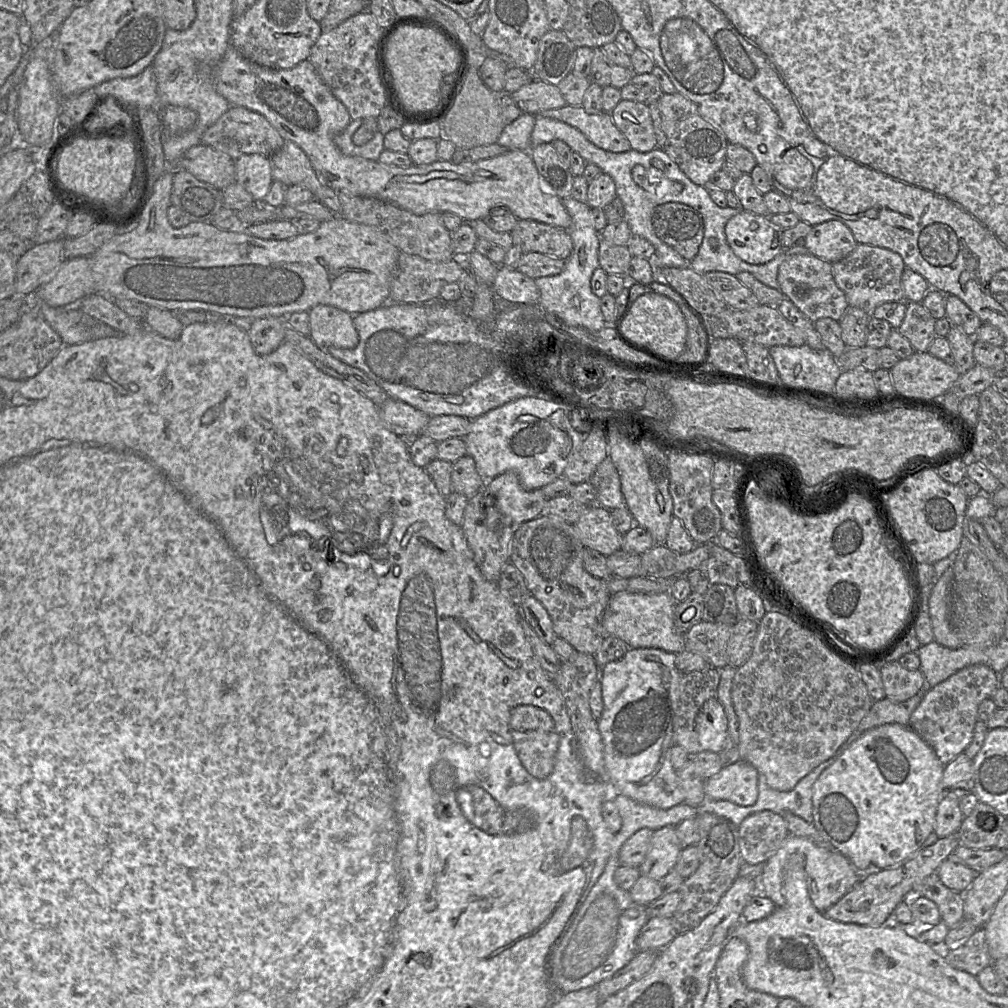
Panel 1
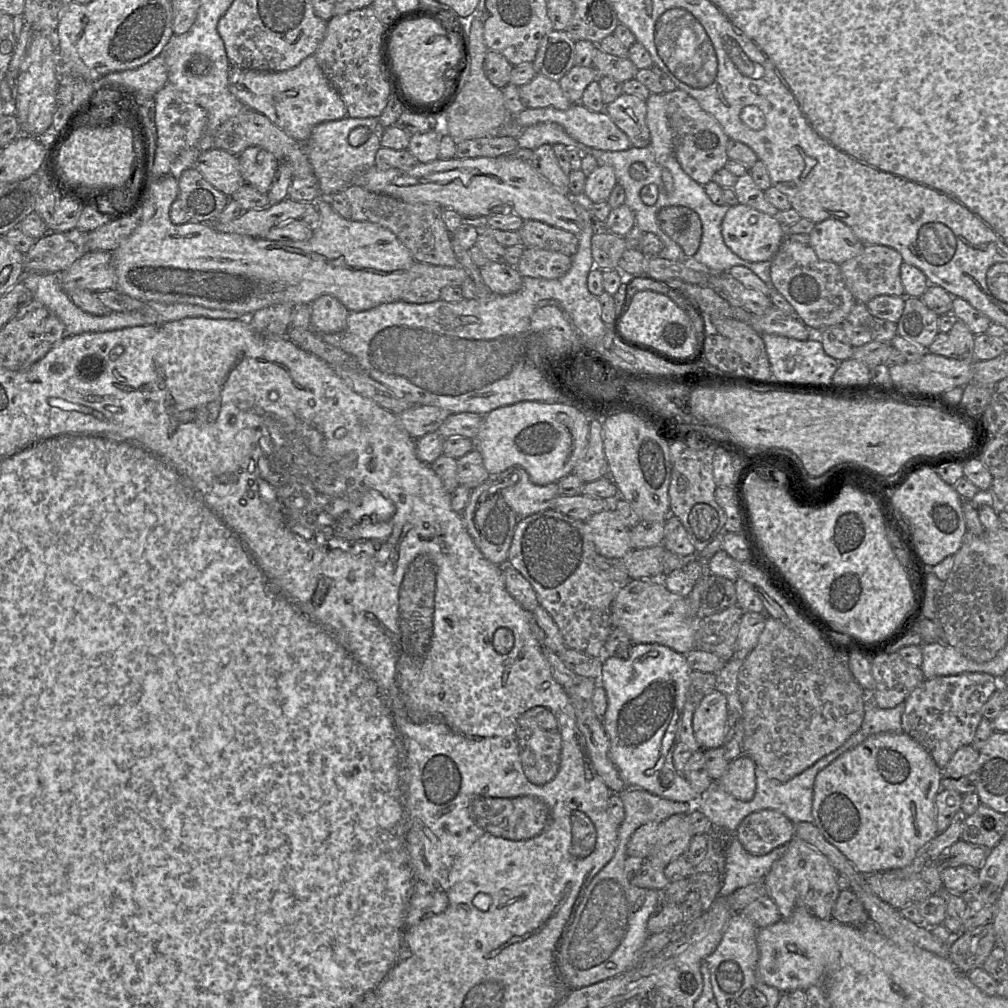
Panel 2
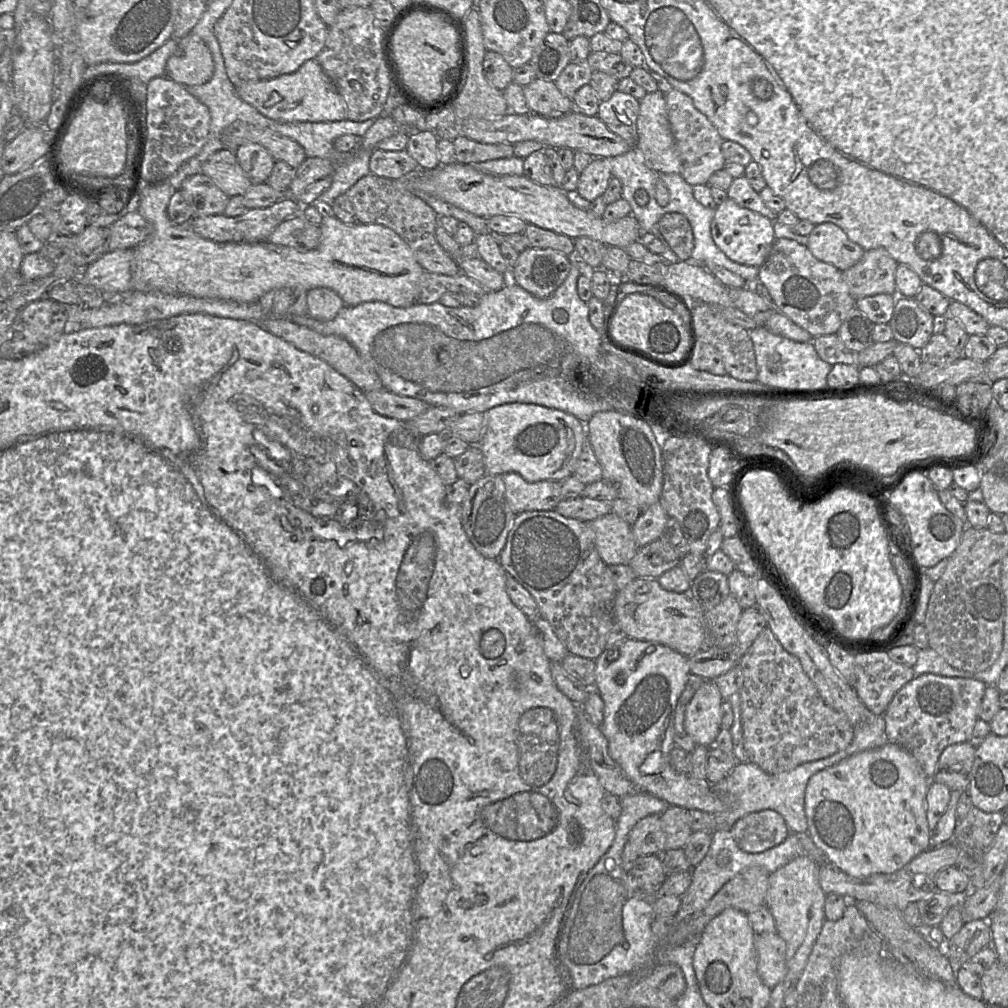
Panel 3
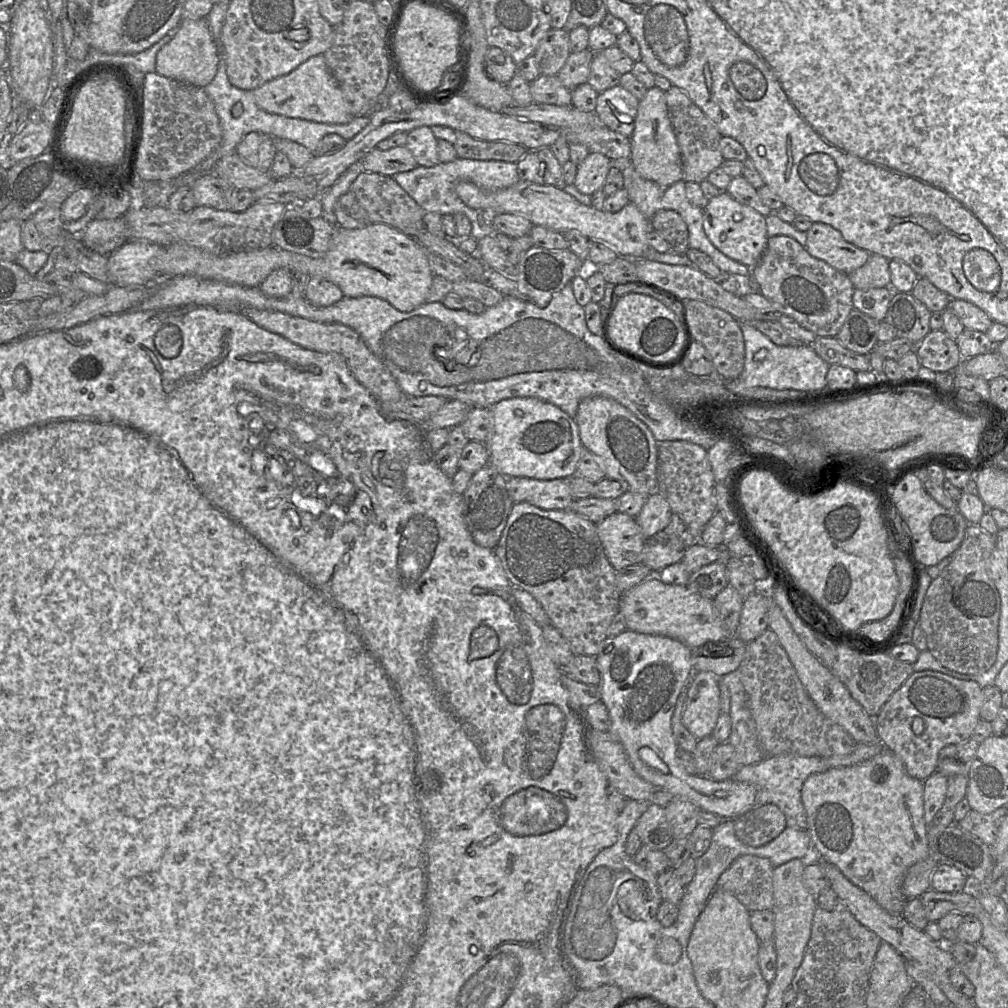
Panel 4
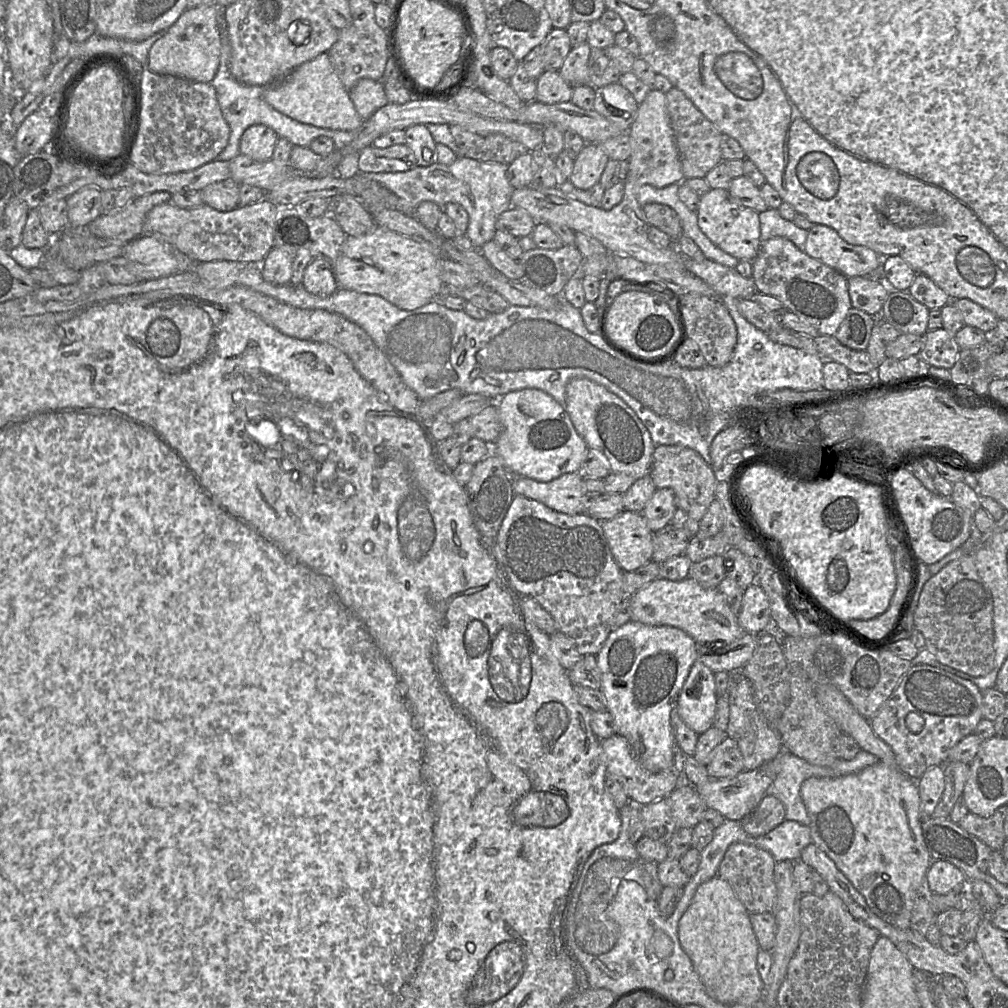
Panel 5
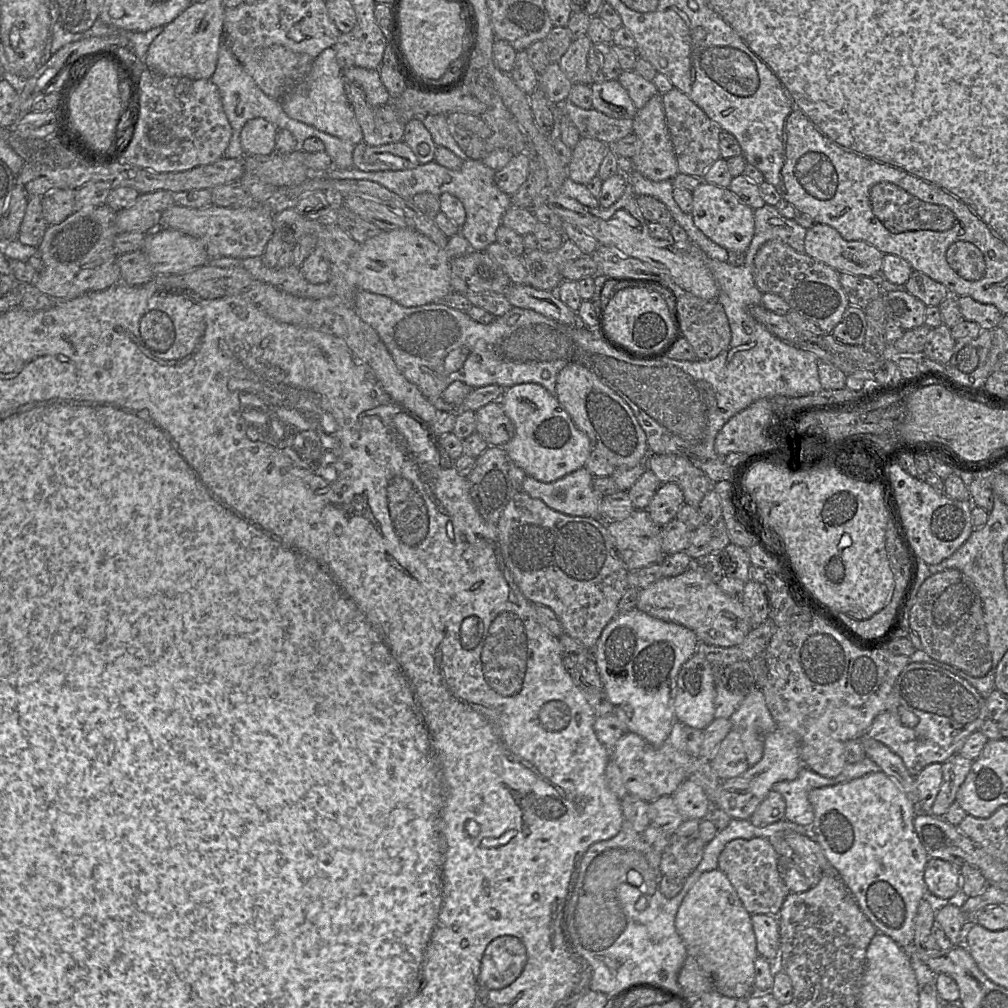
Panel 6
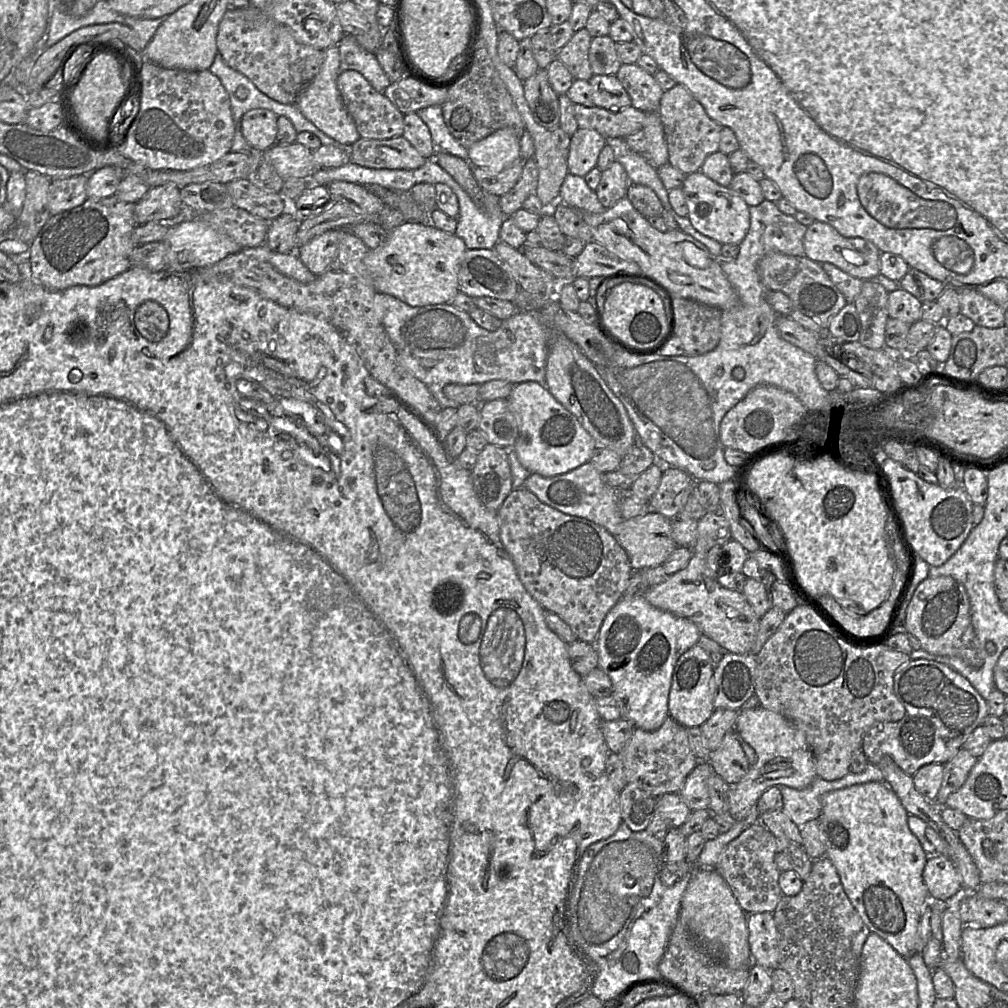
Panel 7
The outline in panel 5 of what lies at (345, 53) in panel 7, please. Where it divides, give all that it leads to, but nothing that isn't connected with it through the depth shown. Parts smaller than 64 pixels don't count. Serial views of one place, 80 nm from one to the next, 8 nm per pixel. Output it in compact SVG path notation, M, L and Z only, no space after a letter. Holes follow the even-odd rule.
M369 78L360 79L349 91L349 96L363 121L388 103L383 83Z

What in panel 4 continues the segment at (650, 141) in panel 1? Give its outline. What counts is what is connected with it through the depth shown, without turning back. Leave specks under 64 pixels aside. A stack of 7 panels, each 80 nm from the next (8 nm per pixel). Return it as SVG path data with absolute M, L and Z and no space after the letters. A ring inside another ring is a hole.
M621 85L598 94L595 112L609 129L631 137L639 100Z

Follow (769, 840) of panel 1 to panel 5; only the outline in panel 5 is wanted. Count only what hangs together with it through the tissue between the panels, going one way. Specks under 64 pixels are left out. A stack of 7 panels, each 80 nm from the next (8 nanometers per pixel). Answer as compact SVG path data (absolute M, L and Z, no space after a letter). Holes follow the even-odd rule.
M766 795L759 805L741 821L743 830L752 837L764 836L785 821L783 803Z

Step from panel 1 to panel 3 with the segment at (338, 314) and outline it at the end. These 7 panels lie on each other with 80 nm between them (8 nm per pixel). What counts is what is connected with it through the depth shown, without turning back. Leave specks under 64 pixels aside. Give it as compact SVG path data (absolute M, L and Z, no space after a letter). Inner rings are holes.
M318 287L307 292L308 315L315 320L333 320L345 306L342 298L332 289Z

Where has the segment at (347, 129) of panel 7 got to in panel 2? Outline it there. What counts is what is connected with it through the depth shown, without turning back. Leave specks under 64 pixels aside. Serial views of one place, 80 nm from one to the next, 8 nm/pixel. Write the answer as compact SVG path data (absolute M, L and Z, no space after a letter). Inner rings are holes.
M314 55L304 59L295 68L282 72L244 70L231 66L228 88L247 108L263 114L301 144L309 139L315 125L347 116L344 102L323 73Z

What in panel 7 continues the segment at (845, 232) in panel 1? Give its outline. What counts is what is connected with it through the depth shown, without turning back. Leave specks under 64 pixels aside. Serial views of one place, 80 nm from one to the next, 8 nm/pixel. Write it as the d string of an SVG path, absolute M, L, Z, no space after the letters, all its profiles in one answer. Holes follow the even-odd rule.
M814 221L807 226L804 234L805 255L818 263L829 262L853 277L862 280L875 278L880 274L880 254L878 248L861 237L844 237L826 222Z

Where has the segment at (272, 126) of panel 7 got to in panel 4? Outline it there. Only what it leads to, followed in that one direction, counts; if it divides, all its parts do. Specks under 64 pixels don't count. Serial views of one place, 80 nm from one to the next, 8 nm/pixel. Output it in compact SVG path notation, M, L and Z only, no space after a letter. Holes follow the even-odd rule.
M250 132L238 144L235 153L245 164L269 172L276 154L274 138L261 132Z

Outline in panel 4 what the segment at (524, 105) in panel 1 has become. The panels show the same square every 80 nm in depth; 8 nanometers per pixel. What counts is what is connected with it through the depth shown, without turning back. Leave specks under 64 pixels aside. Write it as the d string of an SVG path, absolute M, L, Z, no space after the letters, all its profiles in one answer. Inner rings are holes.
M539 75L530 82L530 93L534 103L572 105L572 90L564 86L557 75Z

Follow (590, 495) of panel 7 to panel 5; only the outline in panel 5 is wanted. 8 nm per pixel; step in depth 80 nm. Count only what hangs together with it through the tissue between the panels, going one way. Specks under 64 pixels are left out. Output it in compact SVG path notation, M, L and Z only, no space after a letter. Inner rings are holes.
M581 472L567 473L549 482L517 477L513 482L516 495L539 501L552 510L575 515L585 513L589 501Z

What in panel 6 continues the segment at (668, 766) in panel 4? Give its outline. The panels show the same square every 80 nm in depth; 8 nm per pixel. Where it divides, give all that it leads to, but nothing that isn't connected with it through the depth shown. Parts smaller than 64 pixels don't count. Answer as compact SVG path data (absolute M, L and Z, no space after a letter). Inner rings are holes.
M637 608L618 614L606 625L593 650L593 658L604 692L614 706L614 714L627 732L638 734L654 747L665 742L676 720L672 702L678 674L683 664L696 653L699 643L696 634L685 626L654 618ZM776 729L774 732L764 736L763 743L763 756L757 764L738 777L721 781L719 798L713 807L723 810L732 819L750 819L760 803L772 790L773 785L778 782L796 779L803 767L798 742L793 734Z

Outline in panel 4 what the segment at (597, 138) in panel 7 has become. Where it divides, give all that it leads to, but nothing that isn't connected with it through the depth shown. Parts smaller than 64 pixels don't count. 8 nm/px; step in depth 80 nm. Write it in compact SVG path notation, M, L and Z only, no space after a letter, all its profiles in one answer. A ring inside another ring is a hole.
M590 152L577 165L577 173L573 185L581 193L591 195L596 190L603 189L610 167L610 158L598 152Z

